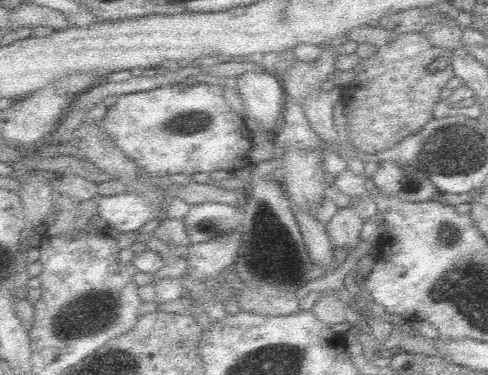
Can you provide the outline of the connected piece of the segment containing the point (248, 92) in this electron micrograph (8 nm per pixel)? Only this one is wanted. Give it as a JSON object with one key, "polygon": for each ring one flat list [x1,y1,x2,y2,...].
{"polygon":[[243,73,230,81,234,90,241,93,245,101,245,113,259,121,273,135,280,124,285,91,279,79,271,73]]}

